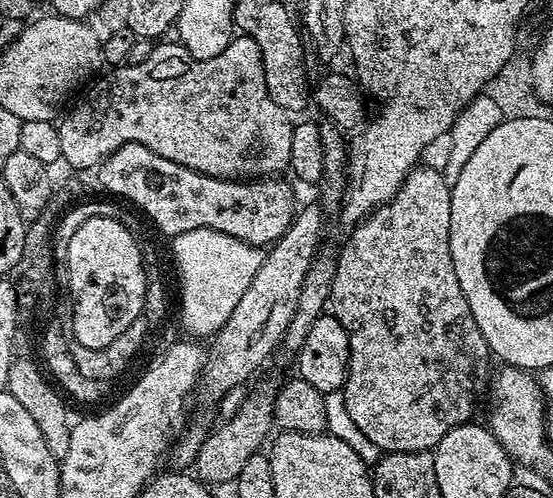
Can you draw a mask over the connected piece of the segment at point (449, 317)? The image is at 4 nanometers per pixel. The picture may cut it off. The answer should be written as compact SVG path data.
M418 165L409 172L403 181L399 193L391 197L382 207L376 207L365 219L352 228L349 240L340 244L337 257L337 268L329 303L331 313L347 329L349 338L349 372L345 378L343 394L347 413L351 415L355 426L382 453L398 451L411 453L412 451L432 451L442 437L451 429L470 422L474 418L473 410L477 407L477 398L486 394L491 383L489 359L491 352L475 317L471 313L471 305L467 305L467 297L463 297L463 289L459 285L459 277L455 277L455 261L451 261L451 185L445 180L444 174L433 167Z

